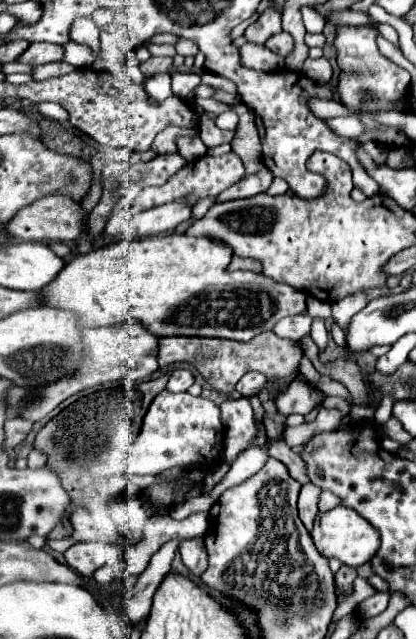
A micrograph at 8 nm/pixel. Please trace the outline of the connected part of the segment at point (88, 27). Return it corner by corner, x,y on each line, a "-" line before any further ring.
90,17
76,19
70,25
70,39
92,47
94,53
100,53
100,27

